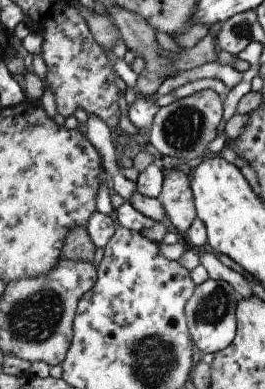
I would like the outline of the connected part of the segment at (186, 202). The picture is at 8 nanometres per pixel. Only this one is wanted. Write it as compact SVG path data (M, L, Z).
M164 169L158 198L172 231L184 236L195 217L188 178L178 169Z

